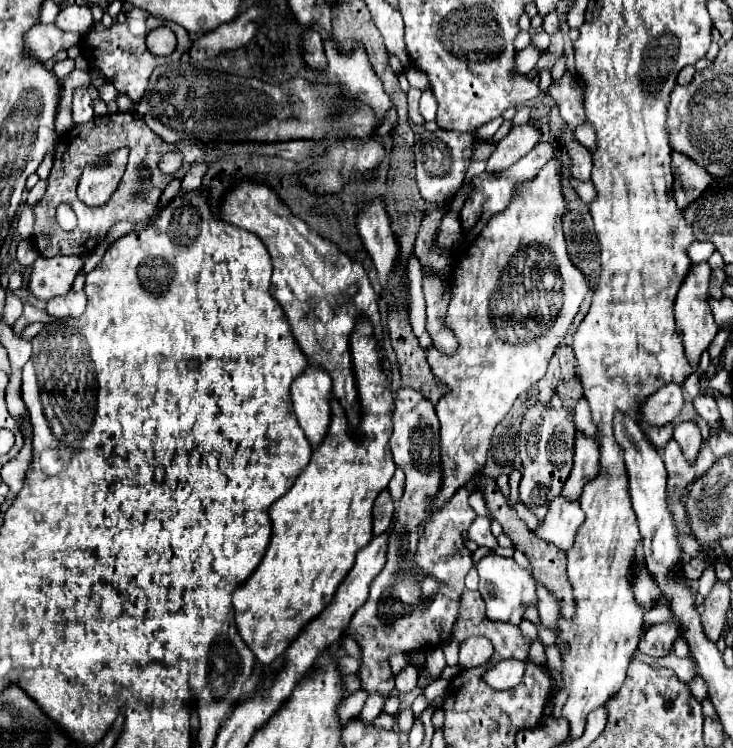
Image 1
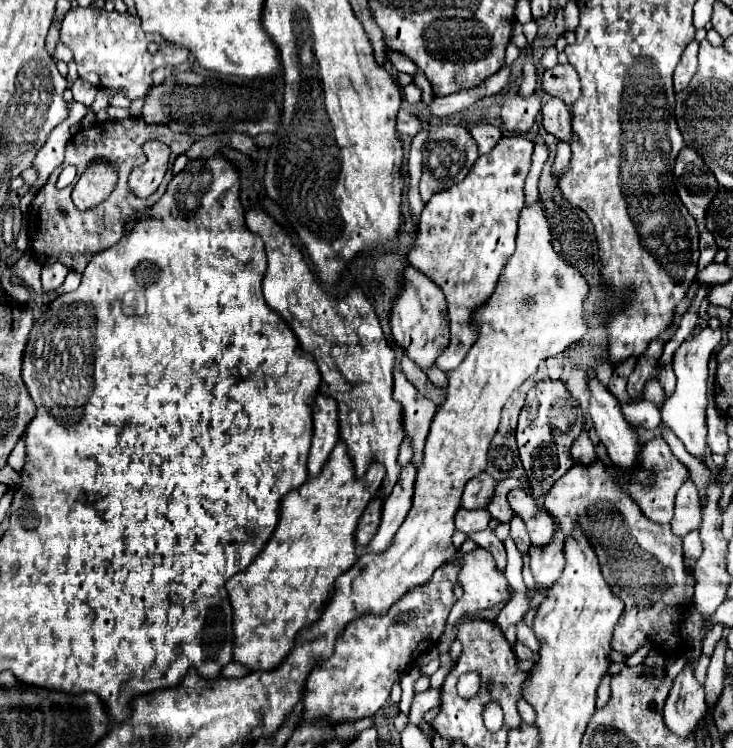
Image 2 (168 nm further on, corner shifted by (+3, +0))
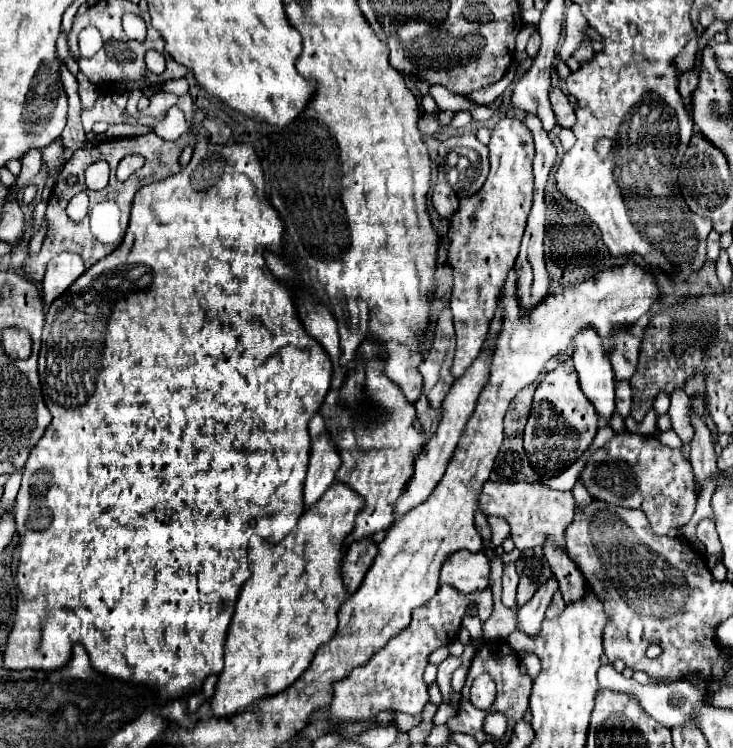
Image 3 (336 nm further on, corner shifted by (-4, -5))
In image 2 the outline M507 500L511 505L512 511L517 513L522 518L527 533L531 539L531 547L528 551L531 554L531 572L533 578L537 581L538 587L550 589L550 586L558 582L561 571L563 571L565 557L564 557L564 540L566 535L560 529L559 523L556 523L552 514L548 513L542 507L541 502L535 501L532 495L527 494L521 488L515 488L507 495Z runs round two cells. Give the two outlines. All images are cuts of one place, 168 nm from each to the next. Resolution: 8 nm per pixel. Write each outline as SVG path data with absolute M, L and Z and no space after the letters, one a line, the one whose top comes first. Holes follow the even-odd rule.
M515 488L507 495L512 511L522 518L531 543L541 547L550 545L553 540L556 520L552 514L542 507L541 502L535 501L532 495L521 488Z
M559 523L555 524L554 537L550 541L550 545L539 547L536 544L531 544L531 572L533 578L537 581L538 587L550 589L550 586L558 582L561 571L563 571L564 557L564 540L566 535L560 529Z

